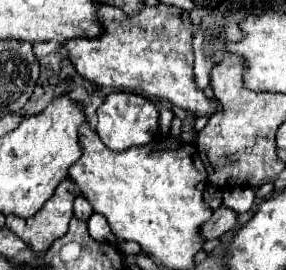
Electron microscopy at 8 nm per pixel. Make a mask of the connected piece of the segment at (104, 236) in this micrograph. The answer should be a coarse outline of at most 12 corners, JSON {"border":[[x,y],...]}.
{"border":[[92,214],[88,232],[96,242],[116,242],[106,218]]}

